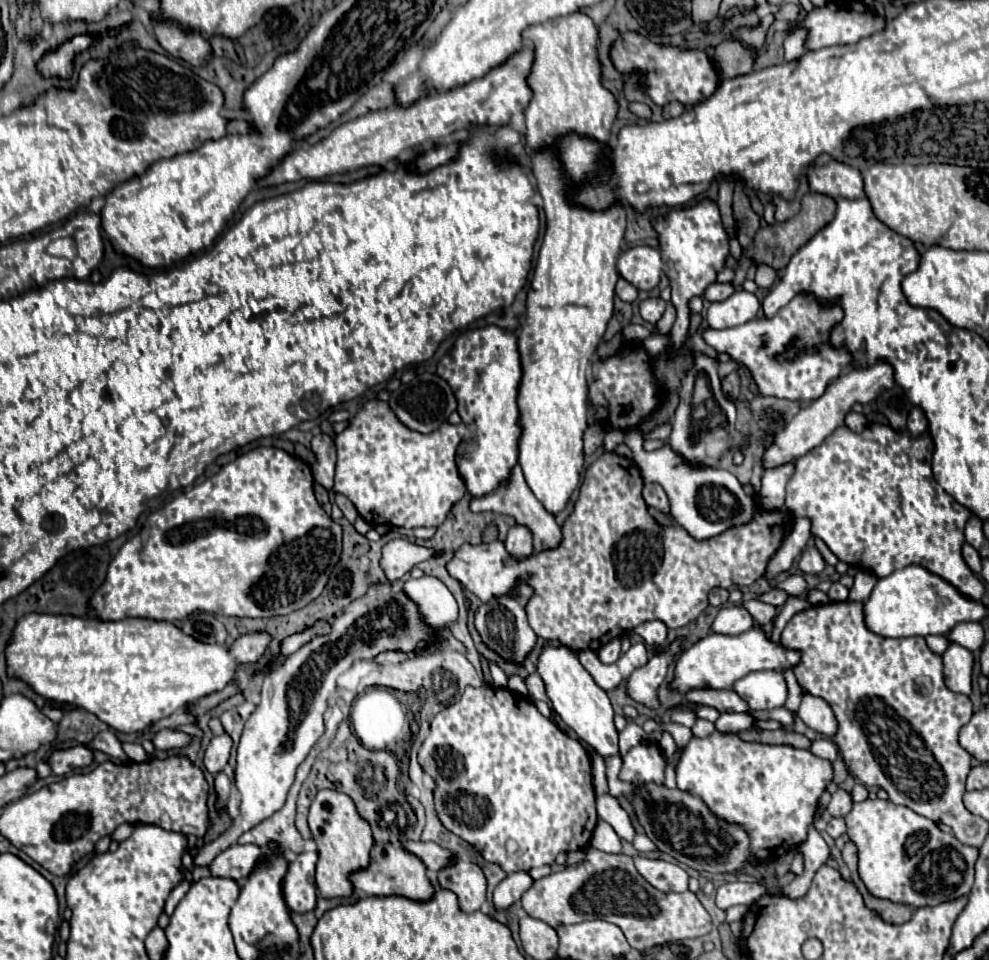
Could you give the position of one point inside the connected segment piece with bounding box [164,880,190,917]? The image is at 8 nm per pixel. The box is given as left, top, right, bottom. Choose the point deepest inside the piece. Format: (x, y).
(181, 889)

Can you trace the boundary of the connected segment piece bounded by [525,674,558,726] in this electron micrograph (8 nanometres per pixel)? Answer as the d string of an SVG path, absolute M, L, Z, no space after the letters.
M529 674L529 676L527 676L527 680L525 680L525 684L527 684L527 692L529 692L529 696L531 696L531 698L534 698L535 700L542 700L548 703L551 710L550 719L556 726L558 726L555 720L554 710L551 702L549 698L545 696L545 690L543 690L543 682L541 682L541 678L539 678L537 674Z

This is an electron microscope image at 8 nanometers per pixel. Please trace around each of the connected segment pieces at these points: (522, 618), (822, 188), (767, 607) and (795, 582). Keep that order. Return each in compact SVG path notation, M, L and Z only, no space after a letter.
M517 584L517 588L509 594L509 596L503 596L503 598L493 598L489 604L481 606L477 612L475 612L475 626L483 638L483 642L493 648L499 656L507 658L507 660L515 660L515 662L521 662L529 650L535 646L535 632L529 628L527 624L527 616L525 616L525 604L527 600L531 598L533 590L525 584Z
M831 160L827 166L813 166L809 172L809 186L813 192L827 194L831 198L863 198L863 176L857 168Z
M749 600L749 602L743 602L741 604L753 618L755 624L769 624L775 616L775 606L771 604L763 604L759 600Z
M790 575L784 582L777 584L775 588L785 591L789 596L798 596L806 592L808 586L801 575Z

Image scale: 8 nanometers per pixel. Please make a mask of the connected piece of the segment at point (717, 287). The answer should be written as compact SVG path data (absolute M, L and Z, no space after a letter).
M715 282L715 284L707 286L705 298L707 298L709 302L719 302L719 300L729 298L733 292L735 292L735 288L733 288L731 284L719 284L719 282Z

